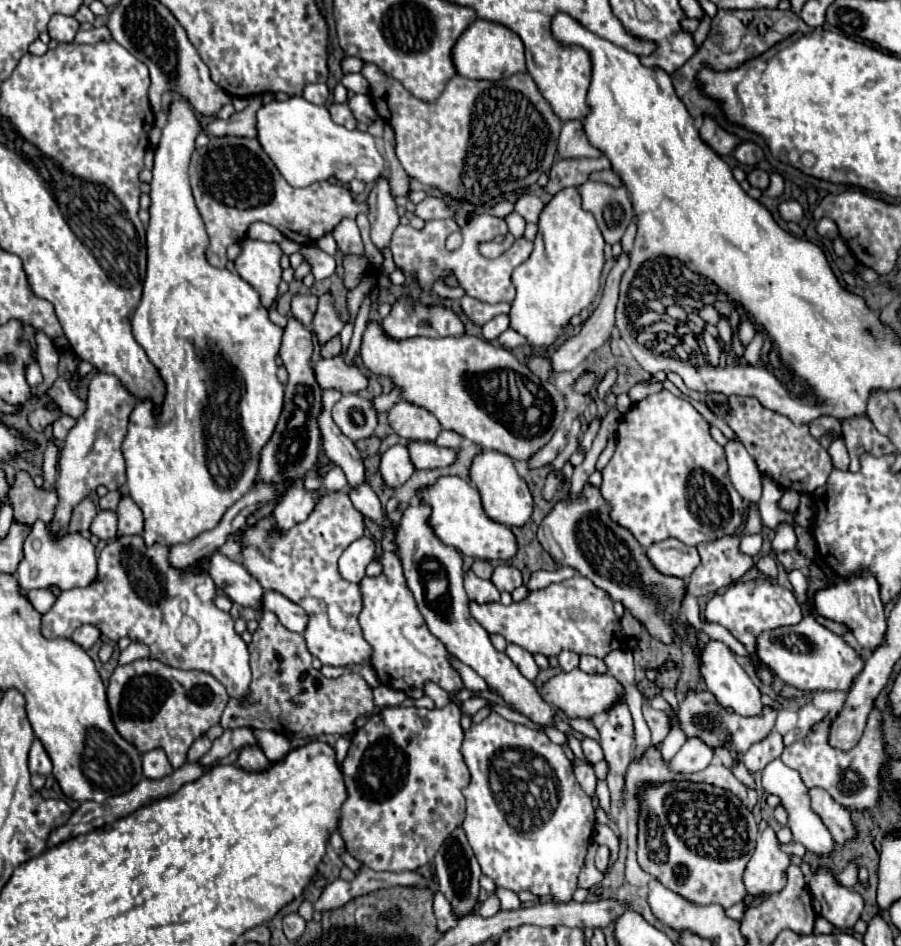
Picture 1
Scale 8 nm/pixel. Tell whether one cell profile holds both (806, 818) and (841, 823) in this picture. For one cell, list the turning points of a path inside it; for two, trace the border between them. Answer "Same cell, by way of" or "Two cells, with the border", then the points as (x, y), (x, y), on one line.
Two cells, with the border (808, 789), (807, 794), (809, 795), (813, 812), (819, 815), (821, 822), (827, 827), (827, 830), (829, 830), (837, 844)

